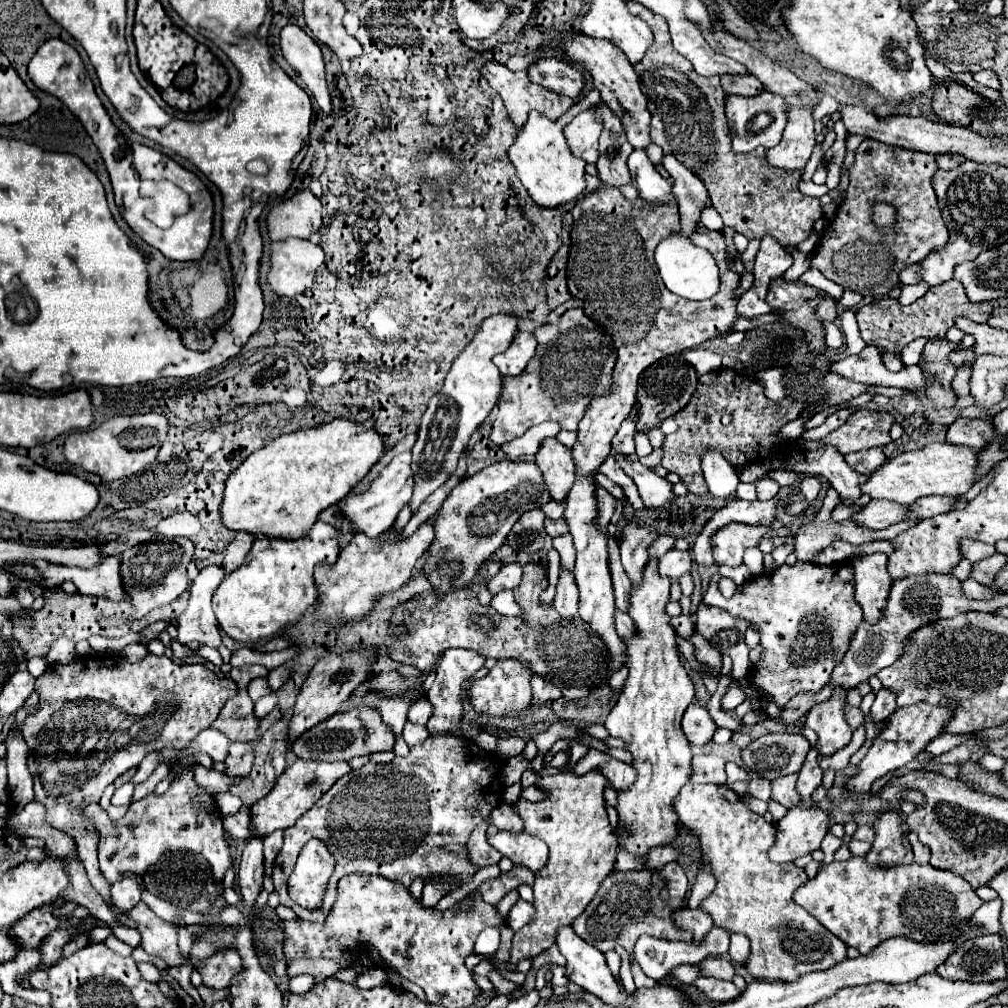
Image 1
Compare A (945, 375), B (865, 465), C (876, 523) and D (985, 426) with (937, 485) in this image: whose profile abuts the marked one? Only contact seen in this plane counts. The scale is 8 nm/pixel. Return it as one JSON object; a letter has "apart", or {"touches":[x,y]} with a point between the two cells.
{"A":"apart","B":{"touches":[878,467]},"C":{"touches":[891,500]},"D":{"touches":[962,445]}}

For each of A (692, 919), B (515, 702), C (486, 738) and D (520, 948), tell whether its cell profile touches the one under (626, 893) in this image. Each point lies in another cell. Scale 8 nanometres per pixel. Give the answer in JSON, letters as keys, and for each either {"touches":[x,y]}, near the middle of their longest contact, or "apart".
{"A":{"touches":[673,922]},"B":"apart","C":"apart","D":{"touches":[592,899]}}

